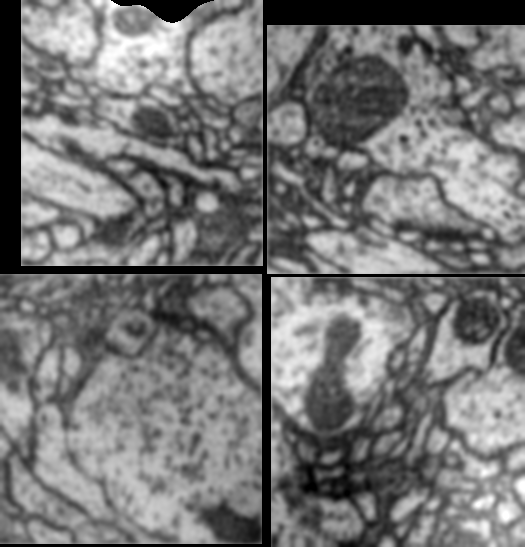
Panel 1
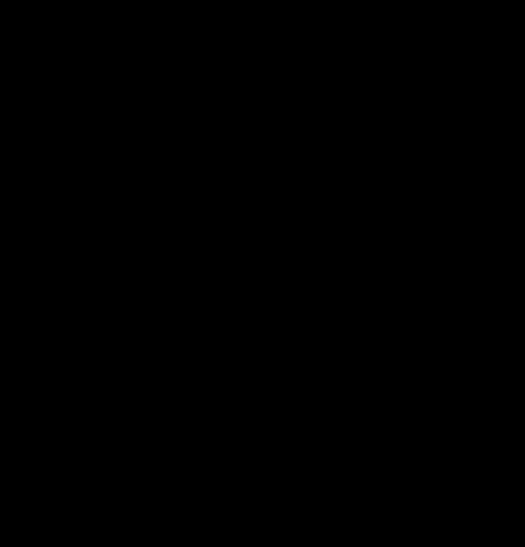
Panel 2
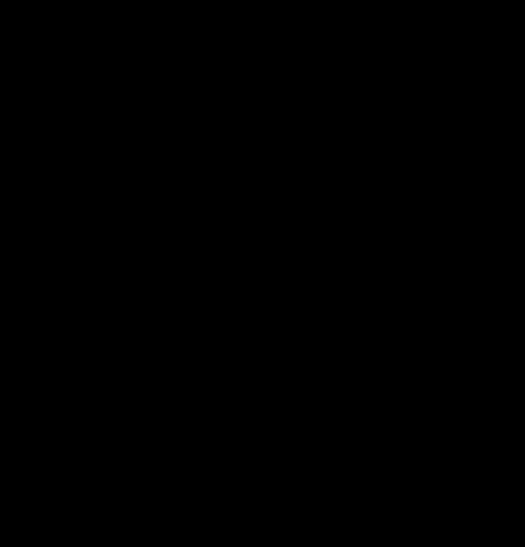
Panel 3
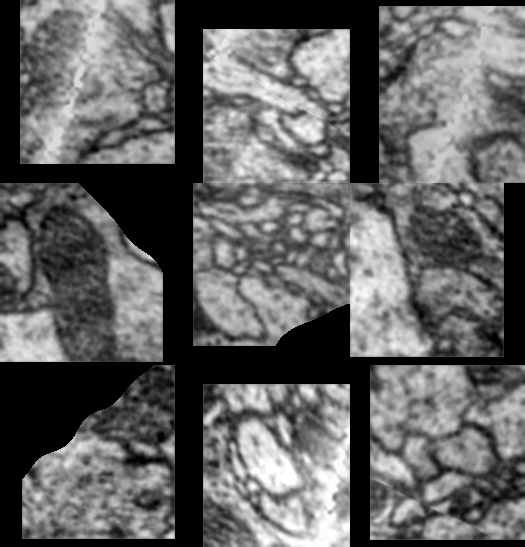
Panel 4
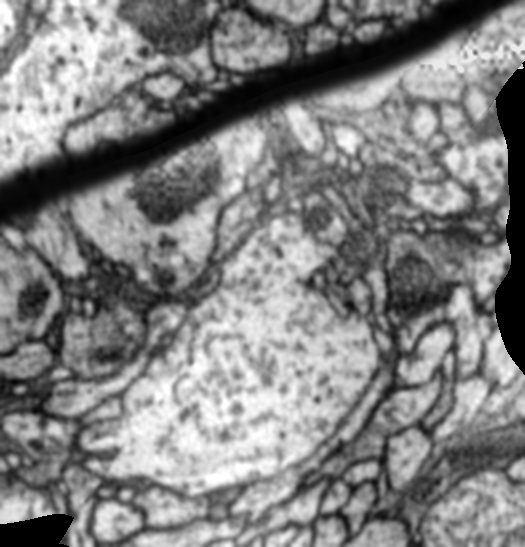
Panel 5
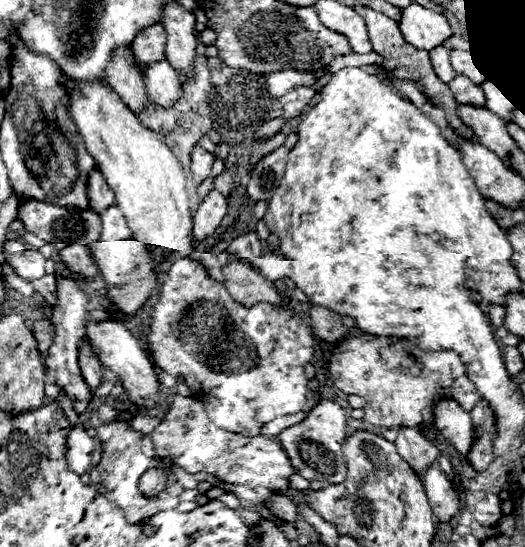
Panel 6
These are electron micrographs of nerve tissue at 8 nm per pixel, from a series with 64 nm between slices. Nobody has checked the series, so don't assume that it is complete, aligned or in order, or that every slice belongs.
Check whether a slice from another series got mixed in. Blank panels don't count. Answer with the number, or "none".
4

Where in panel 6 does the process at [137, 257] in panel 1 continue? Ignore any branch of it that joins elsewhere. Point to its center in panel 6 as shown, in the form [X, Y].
[202, 164]

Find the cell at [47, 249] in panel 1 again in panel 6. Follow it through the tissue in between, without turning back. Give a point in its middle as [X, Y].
[152, 45]

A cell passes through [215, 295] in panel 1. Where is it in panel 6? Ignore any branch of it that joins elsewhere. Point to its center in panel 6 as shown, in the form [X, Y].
[244, 284]

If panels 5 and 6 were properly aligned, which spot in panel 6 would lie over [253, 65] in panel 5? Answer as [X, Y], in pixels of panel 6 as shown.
[30, 355]

